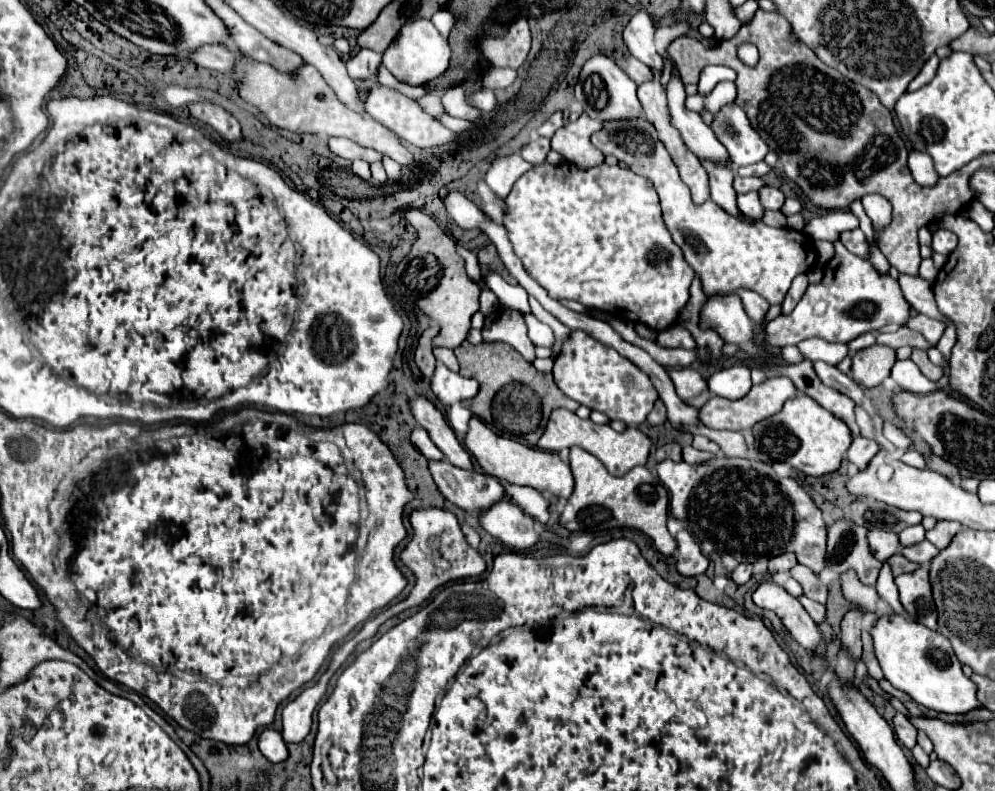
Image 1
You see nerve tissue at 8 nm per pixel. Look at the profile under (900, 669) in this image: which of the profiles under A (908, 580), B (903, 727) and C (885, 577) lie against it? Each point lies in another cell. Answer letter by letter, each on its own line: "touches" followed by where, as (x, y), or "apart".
A: touches (922, 624)
B: apart
C: touches (900, 614)

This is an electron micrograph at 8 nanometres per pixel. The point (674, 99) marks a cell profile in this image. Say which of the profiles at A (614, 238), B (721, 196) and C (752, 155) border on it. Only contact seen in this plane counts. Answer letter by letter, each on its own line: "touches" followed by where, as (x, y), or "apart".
A: apart
B: touches (714, 160)
C: touches (720, 143)

